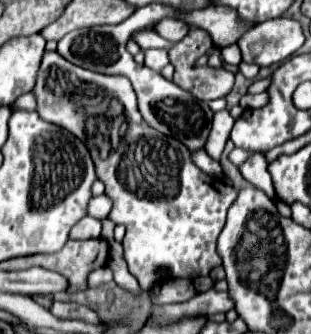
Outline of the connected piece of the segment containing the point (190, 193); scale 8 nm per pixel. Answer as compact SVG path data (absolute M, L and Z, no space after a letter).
M46 50L36 74L32 94L36 96L36 112L40 114L40 118L46 118L48 122L76 134L76 138L80 138L88 146L92 160L96 162L96 178L104 182L104 192L108 194L108 198L112 198L108 220L126 226L126 236L122 242L124 258L128 262L128 270L138 278L140 286L146 292L156 282L160 282L162 270L166 270L172 278L192 280L194 276L208 276L214 266L222 264L216 252L216 240L220 230L224 228L228 206L232 206L238 192L232 186L226 186L221 179L216 179L214 188L214 182L202 170L196 170L190 160L190 150L182 142L170 136L162 136L154 128L142 124L142 116L136 106L136 94L128 78L84 70L64 60L58 52Z

